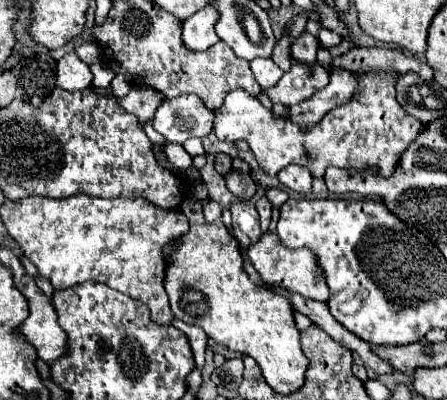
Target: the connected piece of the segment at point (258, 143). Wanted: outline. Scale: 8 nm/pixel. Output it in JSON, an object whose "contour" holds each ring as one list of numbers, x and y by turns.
{"contour":[[356,74,356,78,362,90,356,92,348,104,330,110,308,132,290,120,274,118,272,112,258,102,258,98,246,94,244,90,232,90,224,104,214,112,214,132,224,142,234,144,238,140,246,140,260,168,270,176,278,174,288,164,308,166,316,178,322,178,328,166,364,168,380,164,380,174,390,176,400,160,400,154,424,130,424,124,408,116,396,102,394,84,398,74]]}

